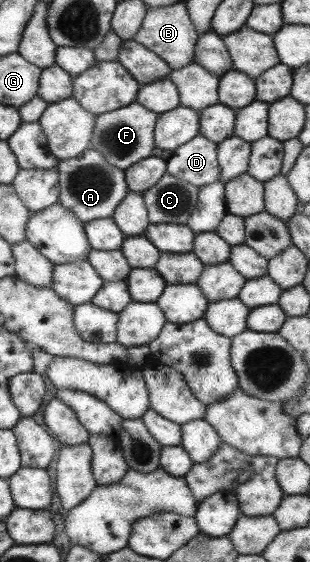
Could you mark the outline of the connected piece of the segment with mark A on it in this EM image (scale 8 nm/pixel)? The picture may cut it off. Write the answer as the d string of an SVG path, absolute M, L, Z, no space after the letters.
M90 147L75 158L59 160L55 169L59 187L57 202L82 224L94 219L111 218L114 208L128 193L124 170L110 165L100 152Z

